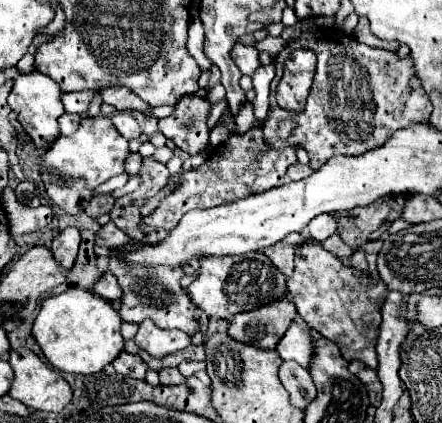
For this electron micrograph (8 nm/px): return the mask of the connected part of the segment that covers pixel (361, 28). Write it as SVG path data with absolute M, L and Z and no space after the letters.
M359 17L359 23L357 23L355 31L353 31L353 37L355 37L359 43L365 43L365 45L369 45L369 47L379 47L379 49L385 49L385 51L395 51L395 49L399 47L399 43L383 41L383 39L379 39L379 37L371 35L371 31L369 31L369 21L363 19L363 17Z

